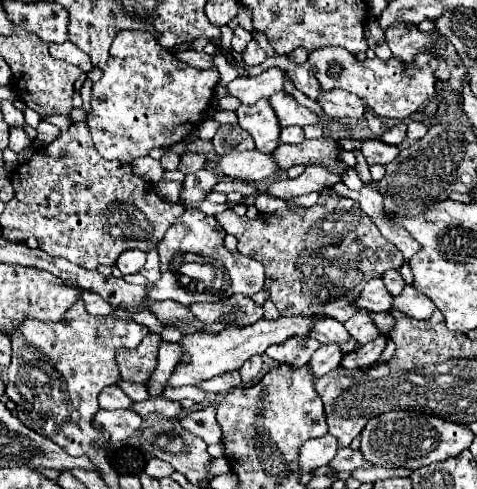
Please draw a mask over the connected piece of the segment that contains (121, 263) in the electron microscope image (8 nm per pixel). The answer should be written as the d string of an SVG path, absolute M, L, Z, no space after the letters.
M129 249L125 253L119 255L117 259L117 269L123 273L123 275L129 275L129 273L139 273L141 265L145 265L145 253L139 251L139 249Z

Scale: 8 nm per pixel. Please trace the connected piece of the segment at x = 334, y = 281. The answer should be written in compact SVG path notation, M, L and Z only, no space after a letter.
M323 189L317 203L301 213L285 207L277 215L257 215L255 219L237 217L227 209L215 217L225 233L237 239L237 251L265 267L265 291L281 315L327 313L345 323L359 307L355 305L365 283L381 277L387 269L403 265L403 253L389 243L359 207L357 201Z

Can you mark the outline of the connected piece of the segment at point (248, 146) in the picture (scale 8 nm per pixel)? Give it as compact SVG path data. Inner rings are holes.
M233 123L233 125L221 125L217 129L213 147L215 147L215 153L229 155L233 151L251 151L255 149L255 143L253 143L253 137L247 131L243 131L239 123Z

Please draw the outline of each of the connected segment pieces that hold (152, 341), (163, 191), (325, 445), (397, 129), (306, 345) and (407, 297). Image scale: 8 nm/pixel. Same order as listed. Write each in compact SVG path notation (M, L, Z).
M147 333L137 349L121 349L117 353L117 365L121 377L133 383L145 383L157 365L157 349L161 345L161 335Z
M163 179L155 185L157 193L161 199L167 199L167 201L175 201L175 203L181 203L181 189L183 189L183 183L181 181L169 181L169 179Z
M323 435L321 439L309 439L303 447L301 447L301 455L299 455L299 465L301 465L301 473L313 471L317 467L327 465L335 453L339 449L339 441L333 435Z
M397 123L395 127L391 127L391 129L387 129L387 131L383 133L383 141L385 141L387 145L399 145L399 143L405 139L405 129L407 129L405 123Z
M291 337L289 341L285 341L285 345L271 345L265 353L277 363L285 363L291 369L299 369L299 367L305 367L309 363L311 355L319 347L321 347L321 343L317 339Z
M409 285L403 289L401 295L393 299L393 307L415 319L429 319L435 311L433 301L429 301L429 297L425 297L423 293L419 293L415 287Z

